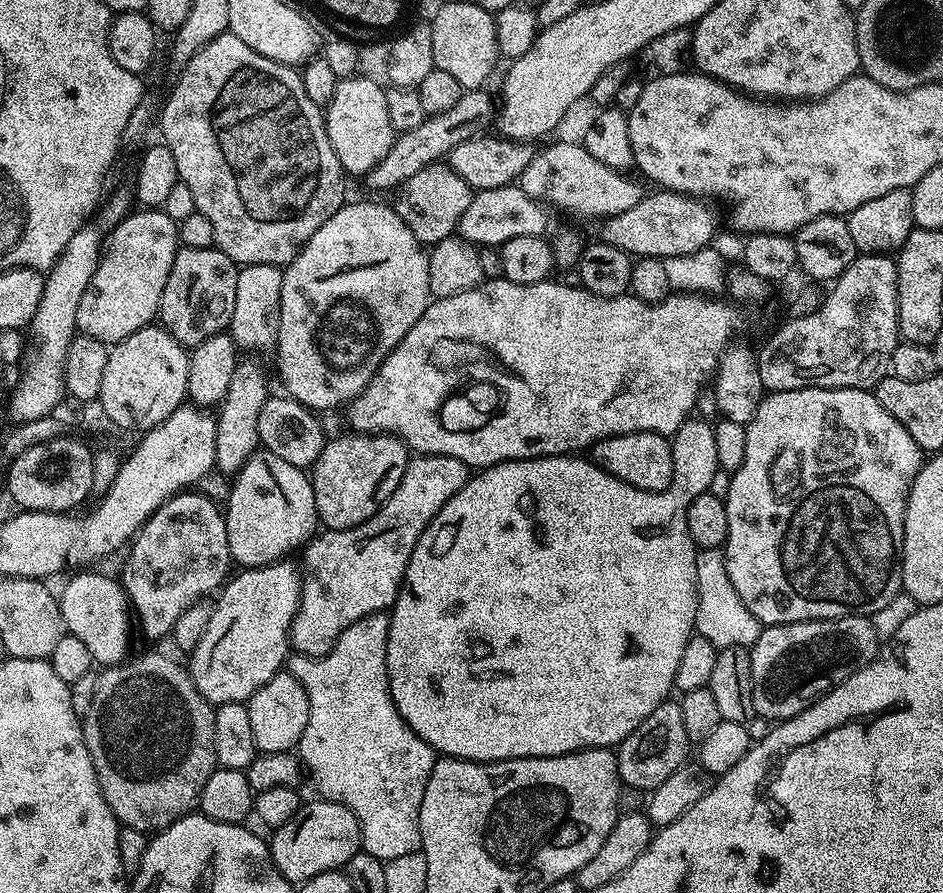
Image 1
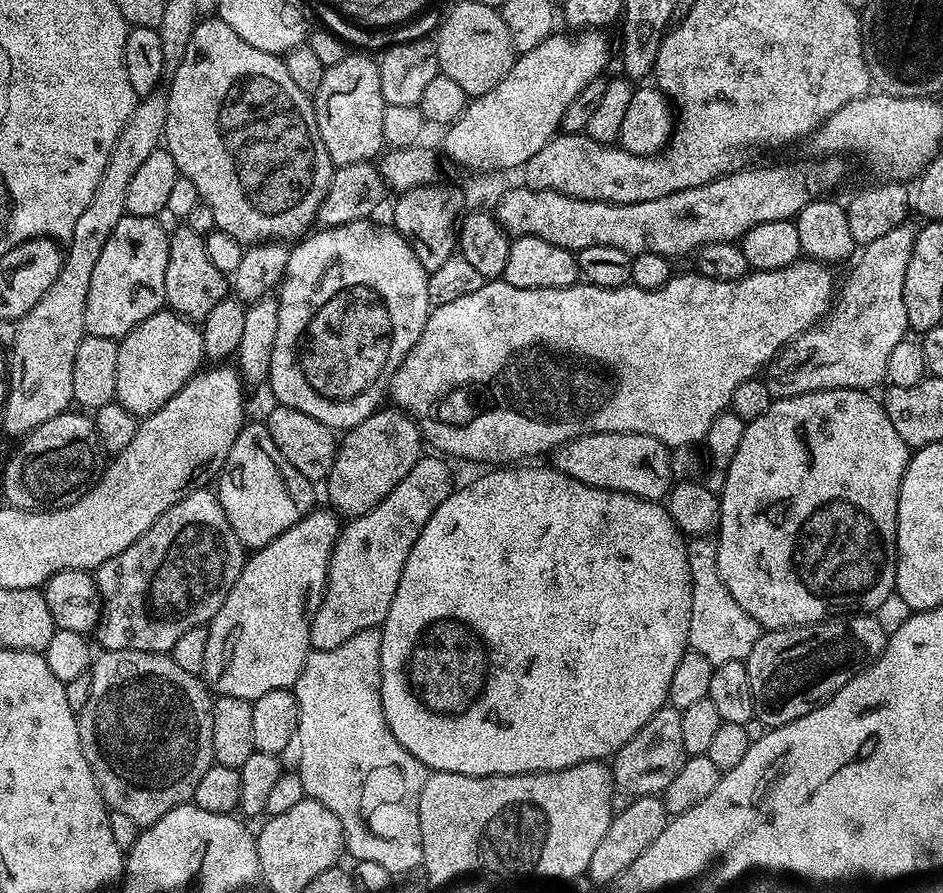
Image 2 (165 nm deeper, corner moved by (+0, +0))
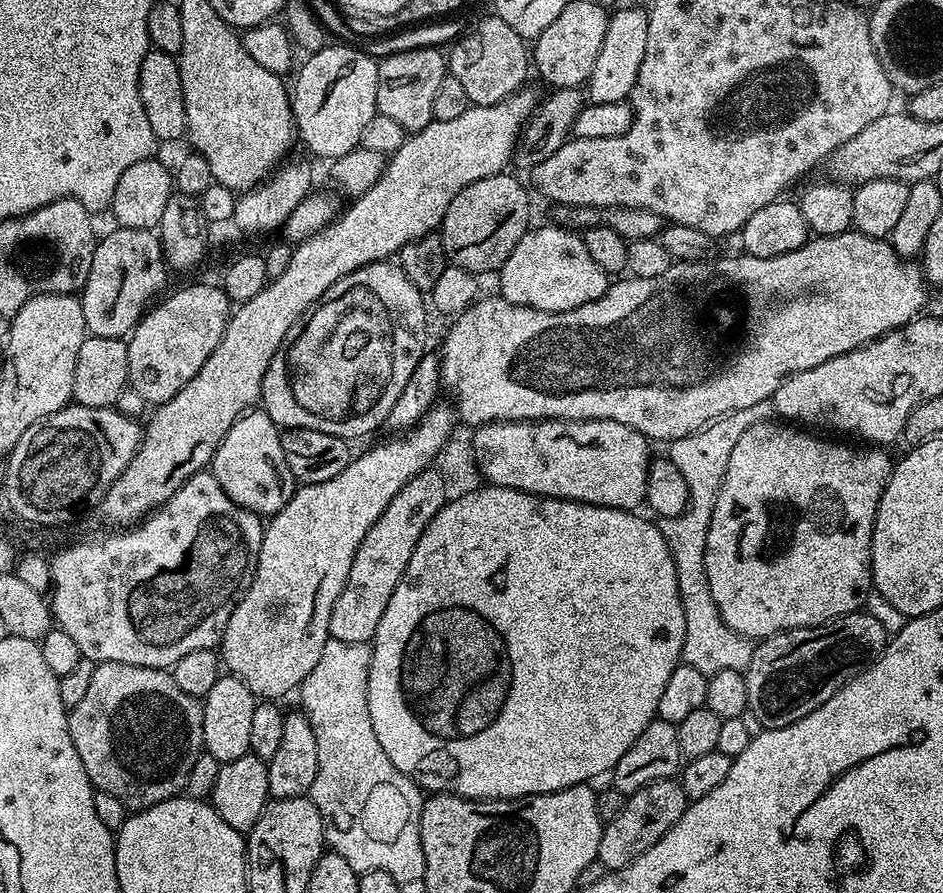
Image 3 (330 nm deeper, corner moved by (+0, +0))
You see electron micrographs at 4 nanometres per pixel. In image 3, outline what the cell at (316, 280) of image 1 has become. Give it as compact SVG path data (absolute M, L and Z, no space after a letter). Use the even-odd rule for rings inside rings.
M377 262L355 268L350 274L346 274L341 280L334 282L334 286L330 286L330 290L326 290L326 294L322 294L322 298L316 300L310 311L297 324L290 326L290 330L286 330L286 338L282 338L282 342L264 375L263 411L267 412L268 417L284 430L309 428L345 438L364 436L367 432L374 431L379 424L383 425L387 421L394 402L398 402L398 394L402 394L406 382L410 382L410 374L414 374L414 366L418 366L418 362L424 357L426 351L424 335L428 332L428 316L424 313L424 304L426 308L425 297L395 263Z

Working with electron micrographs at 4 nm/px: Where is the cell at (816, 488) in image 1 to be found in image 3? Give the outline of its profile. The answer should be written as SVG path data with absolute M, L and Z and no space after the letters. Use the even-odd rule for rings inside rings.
M763 422L750 426L742 438L734 445L734 451L730 454L730 466L726 466L726 474L722 486L718 490L718 498L714 502L714 514L710 518L710 534L706 534L706 578L710 586L710 594L714 594L714 602L722 614L722 618L728 626L736 632L749 638L767 638L776 636L779 632L787 632L790 628L818 628L822 624L837 620L840 616L848 616L851 612L859 612L865 607L866 601L873 591L872 583L872 531L876 525L876 511L880 505L882 494L886 490L888 480L892 477L894 467L893 457L888 457L883 447L880 446L860 446L864 448L851 448L848 444L839 444L836 440L823 440L820 436L815 436L815 431L805 430L800 426L793 426L788 422Z

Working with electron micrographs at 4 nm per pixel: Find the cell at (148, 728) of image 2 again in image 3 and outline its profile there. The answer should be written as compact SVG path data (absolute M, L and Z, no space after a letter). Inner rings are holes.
M106 662L96 665L82 702L70 709L68 729L93 789L114 794L129 810L139 810L166 802L187 789L190 770L194 770L194 762L198 762L204 752L203 713L201 701L186 694L186 690L180 690L171 671L130 666L126 662Z

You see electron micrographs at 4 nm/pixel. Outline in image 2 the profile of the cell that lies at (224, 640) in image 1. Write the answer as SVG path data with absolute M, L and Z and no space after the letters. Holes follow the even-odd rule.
M313 510L304 516L295 524L290 526L290 530L286 530L278 538L274 538L274 542L270 542L265 548L257 548L245 559L242 574L238 574L238 582L234 582L234 586L230 590L230 594L226 594L226 602L222 602L222 610L218 610L218 614L214 614L214 618L206 625L208 629L208 637L206 638L206 662L204 663L203 679L206 681L207 687L211 689L216 696L229 696L230 698L242 698L243 700L257 700L262 698L262 694L266 694L270 690L289 690L295 689L296 679L302 674L302 666L306 666L306 658L312 648L310 642L310 626L312 625L311 615L314 611L313 601L308 601L311 596L315 598L323 597L324 587L328 585L328 563L332 557L332 548L336 545L336 540L340 537L342 527L341 521L338 519L337 513L332 510L328 512L319 512Z

